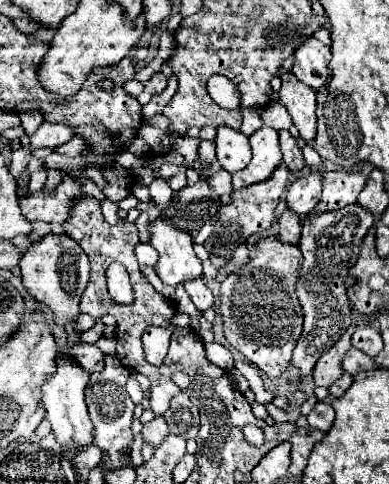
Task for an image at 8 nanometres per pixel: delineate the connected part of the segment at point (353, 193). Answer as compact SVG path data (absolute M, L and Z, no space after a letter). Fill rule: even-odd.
M325 171L323 173L323 193L315 211L333 211L357 201L367 175L361 171Z

